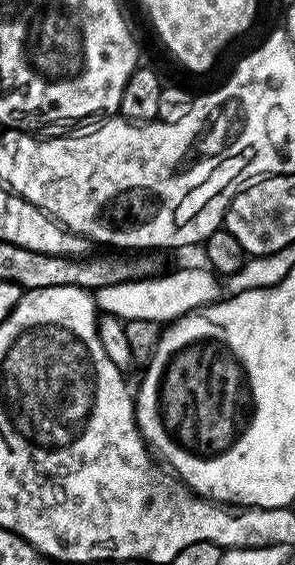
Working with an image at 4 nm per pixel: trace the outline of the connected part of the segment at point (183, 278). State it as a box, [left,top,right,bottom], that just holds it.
[99,267,223,326]

